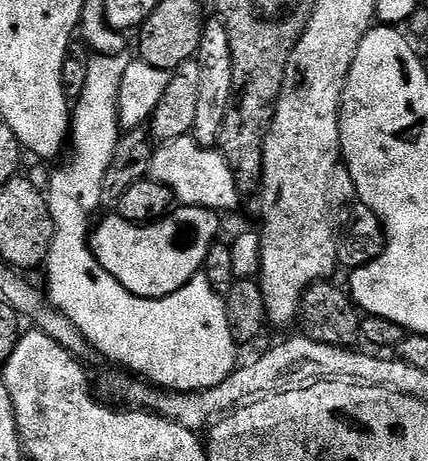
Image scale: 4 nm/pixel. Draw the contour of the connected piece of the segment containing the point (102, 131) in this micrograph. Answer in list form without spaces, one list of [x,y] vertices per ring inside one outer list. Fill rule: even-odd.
[[[129,51],[115,56],[93,57],[94,61],[86,68],[86,77],[82,80],[82,93],[72,104],[70,118],[70,135],[68,137],[68,156],[70,161],[62,169],[51,171],[50,187],[45,193],[46,204],[50,207],[50,217],[54,223],[54,237],[50,252],[46,256],[45,291],[49,303],[62,312],[76,330],[92,345],[99,357],[111,360],[114,364],[123,364],[127,373],[141,378],[163,390],[201,390],[220,386],[228,374],[232,374],[239,363],[239,349],[232,338],[232,330],[228,330],[228,314],[225,299],[206,280],[197,274],[182,288],[171,296],[158,299],[146,299],[133,296],[120,282],[102,269],[97,258],[91,252],[88,237],[92,224],[86,221],[90,208],[82,204],[82,184],[99,186],[104,181],[113,152],[117,148],[120,137],[118,122],[118,90],[124,72],[128,69],[132,56]]]

